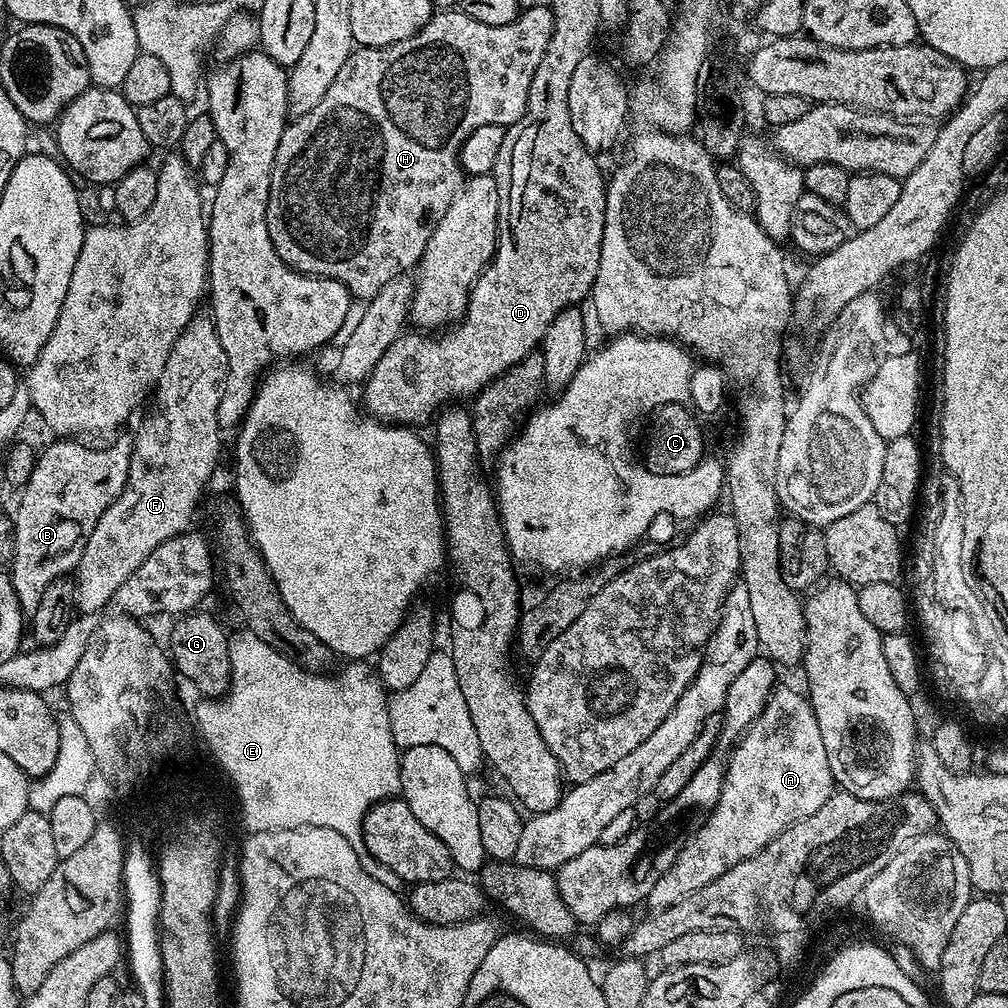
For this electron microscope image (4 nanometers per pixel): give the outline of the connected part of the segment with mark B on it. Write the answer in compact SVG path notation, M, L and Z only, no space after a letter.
M56 438L45 452L36 458L36 465L27 484L19 493L20 505L14 511L16 541L10 561L12 585L21 609L31 614L36 611L43 591L60 577L67 577L79 565L80 555L102 514L118 498L126 482L132 457L132 441L113 439L109 448L87 448L87 443L76 438Z

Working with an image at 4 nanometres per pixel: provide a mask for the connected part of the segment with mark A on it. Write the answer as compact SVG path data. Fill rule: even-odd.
M777 687L764 702L759 716L744 729L732 757L727 757L724 769L724 785L716 803L707 813L704 825L692 836L688 845L681 847L667 872L650 890L647 903L659 910L678 902L681 896L697 892L702 886L714 882L726 870L738 866L746 858L758 854L780 832L787 830L791 824L814 814L814 810L822 810L822 806L834 795L834 781L830 770L830 758L826 758L826 746L822 746L822 730L818 730L818 722L814 718L812 705L803 695L800 696L792 688Z

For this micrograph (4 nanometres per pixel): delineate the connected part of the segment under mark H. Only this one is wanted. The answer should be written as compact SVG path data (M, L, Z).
M544 2L533 8L524 8L516 20L506 26L486 26L486 22L478 22L465 12L440 10L422 25L419 32L402 42L394 42L381 48L357 47L353 50L350 58L346 58L342 70L338 70L338 78L334 78L326 94L322 94L322 102L318 102L314 110L295 117L285 127L280 139L266 206L266 226L270 230L270 242L274 242L274 250L278 250L278 258L282 258L282 262L286 262L296 272L304 272L307 276L325 276L331 280L342 281L348 287L349 296L360 302L374 299L382 286L386 286L386 282L396 276L405 275L408 269L404 268L411 269L419 265L430 234L438 226L442 214L450 210L450 202L454 202L454 198L466 183L466 173L461 167L458 155L460 148L468 136L480 126L519 124L526 110L530 82L534 82L534 70L538 70L538 62L542 62L546 46L550 46L550 34L553 30L552 10Z

